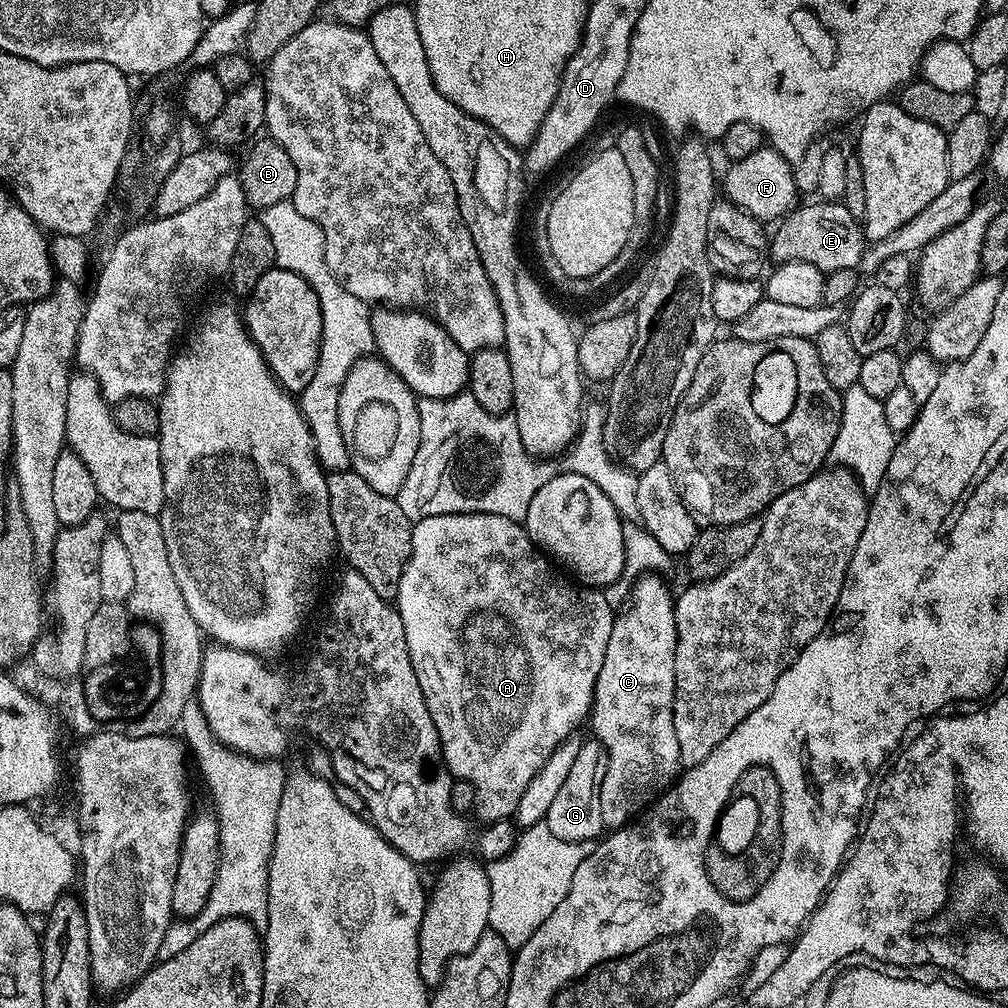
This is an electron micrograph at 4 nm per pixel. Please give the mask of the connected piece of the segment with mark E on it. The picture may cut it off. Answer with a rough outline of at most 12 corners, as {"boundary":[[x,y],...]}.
{"boundary":[[843,202],[801,203],[770,236],[776,264],[856,268],[861,221]]}

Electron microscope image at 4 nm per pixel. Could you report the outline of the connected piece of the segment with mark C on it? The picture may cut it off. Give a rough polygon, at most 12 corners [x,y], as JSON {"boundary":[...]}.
{"boundary":[[632,585],[592,695],[605,829],[681,775],[676,602]]}

